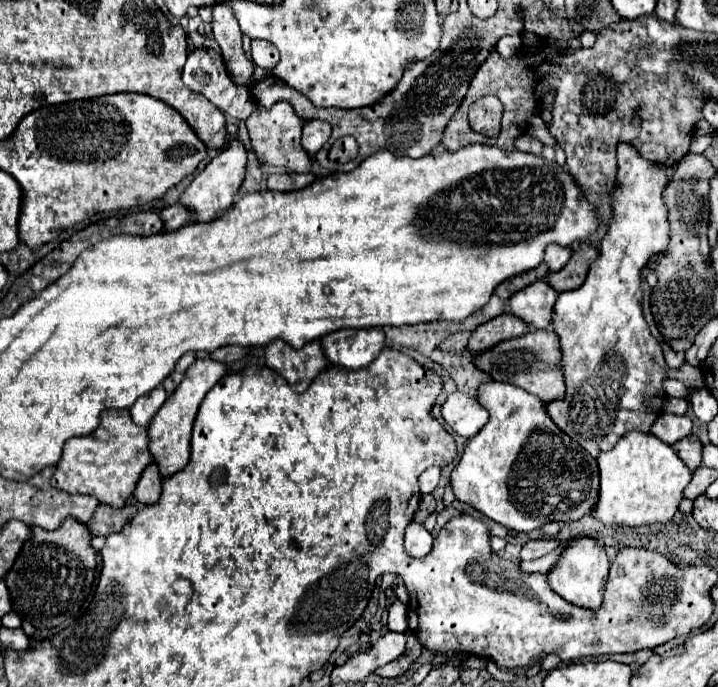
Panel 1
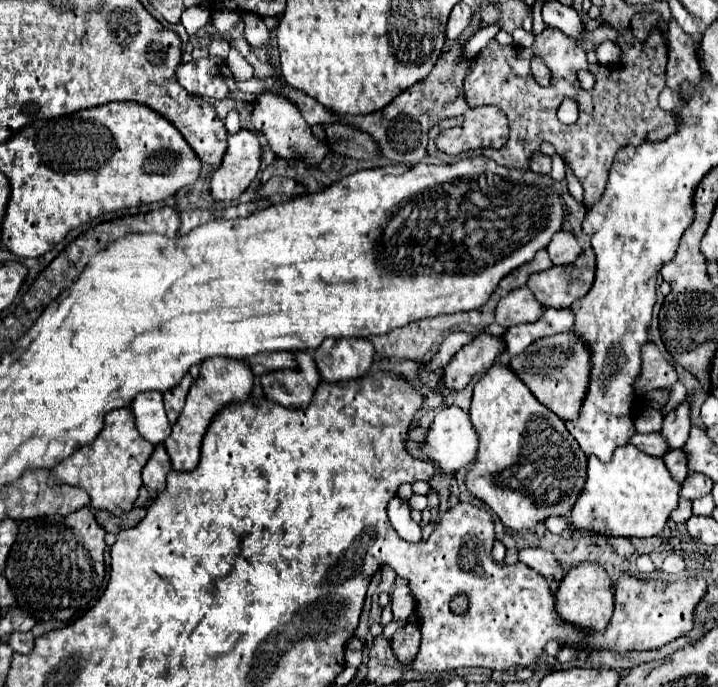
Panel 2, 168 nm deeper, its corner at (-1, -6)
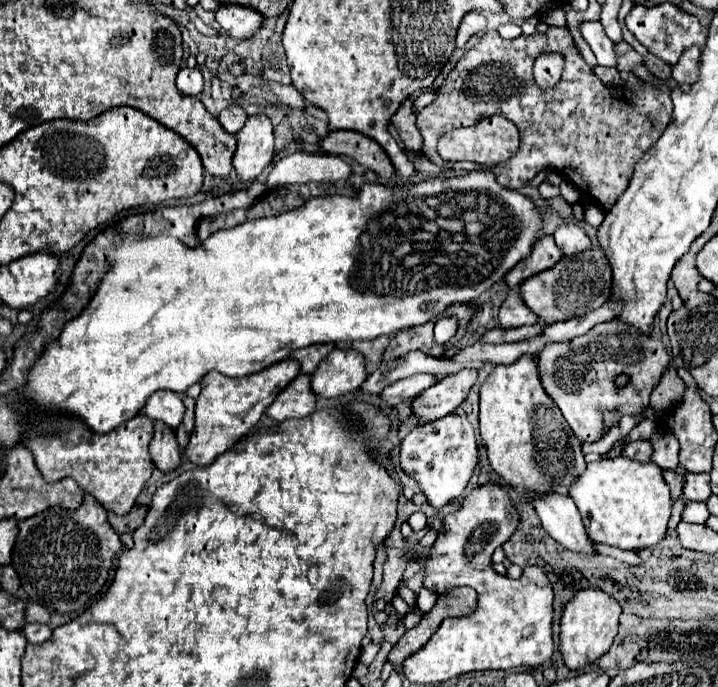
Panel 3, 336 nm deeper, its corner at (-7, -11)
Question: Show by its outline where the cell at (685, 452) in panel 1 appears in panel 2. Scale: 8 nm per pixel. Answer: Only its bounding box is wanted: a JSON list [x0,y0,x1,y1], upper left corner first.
[663,449,689,483]

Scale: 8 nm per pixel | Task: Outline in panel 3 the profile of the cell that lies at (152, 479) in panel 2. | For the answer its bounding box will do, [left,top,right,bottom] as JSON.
[149,420,181,472]

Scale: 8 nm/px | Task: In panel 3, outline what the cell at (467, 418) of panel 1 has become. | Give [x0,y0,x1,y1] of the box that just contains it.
[401,414,479,510]

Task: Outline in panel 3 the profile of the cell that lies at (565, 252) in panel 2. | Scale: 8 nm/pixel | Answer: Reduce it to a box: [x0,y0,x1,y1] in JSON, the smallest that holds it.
[553,224,591,256]

